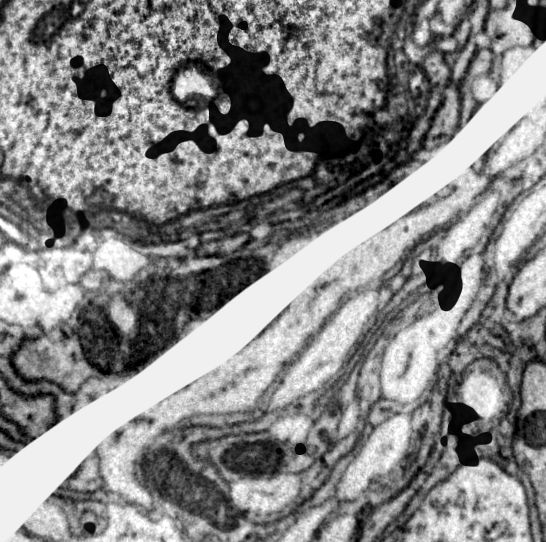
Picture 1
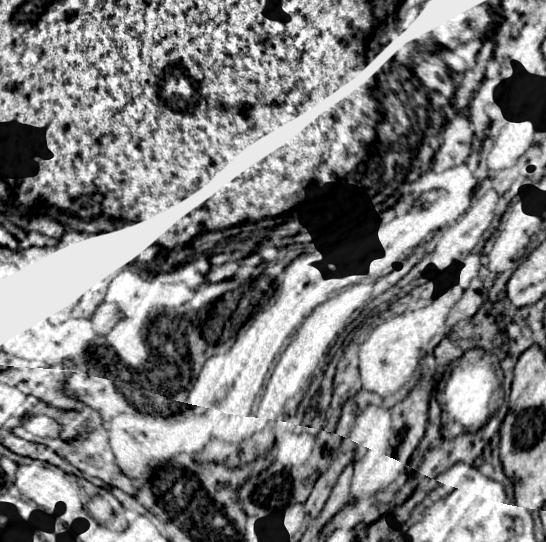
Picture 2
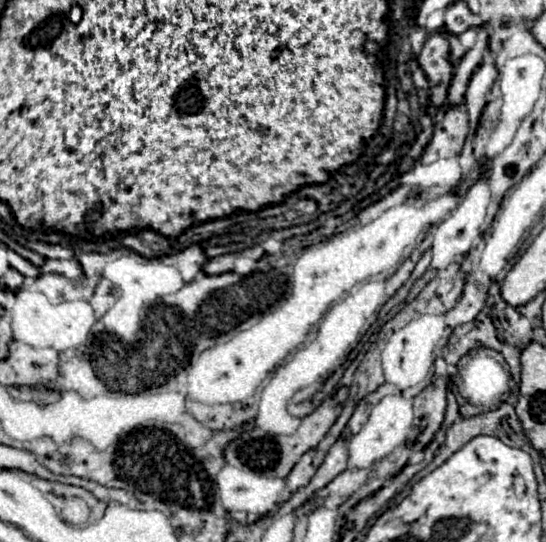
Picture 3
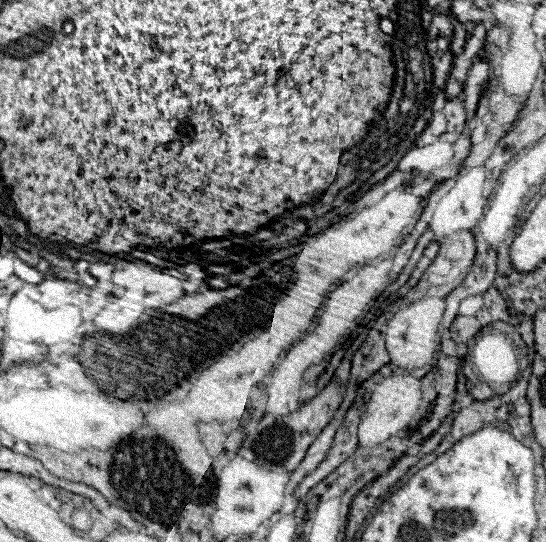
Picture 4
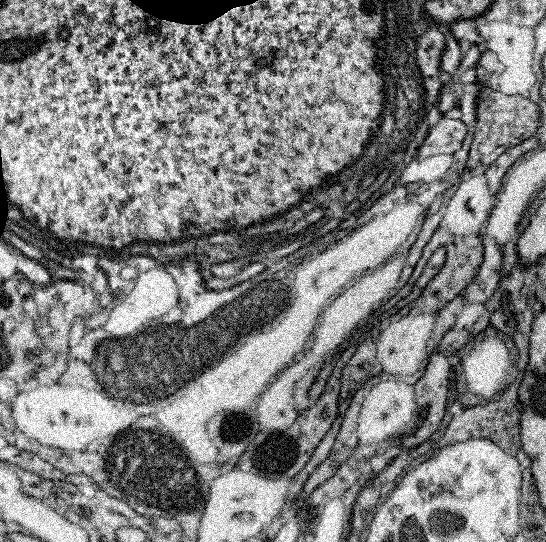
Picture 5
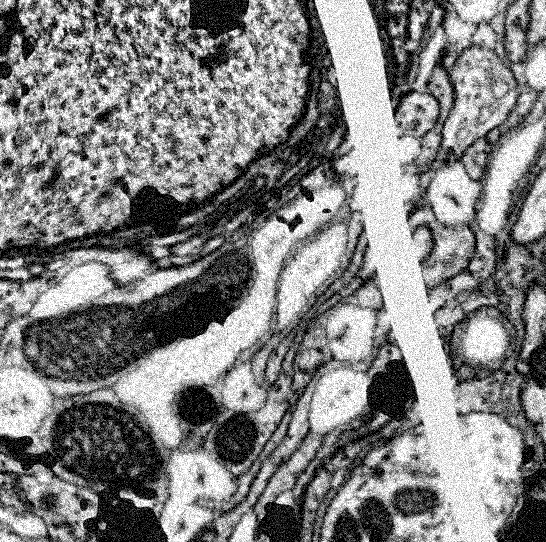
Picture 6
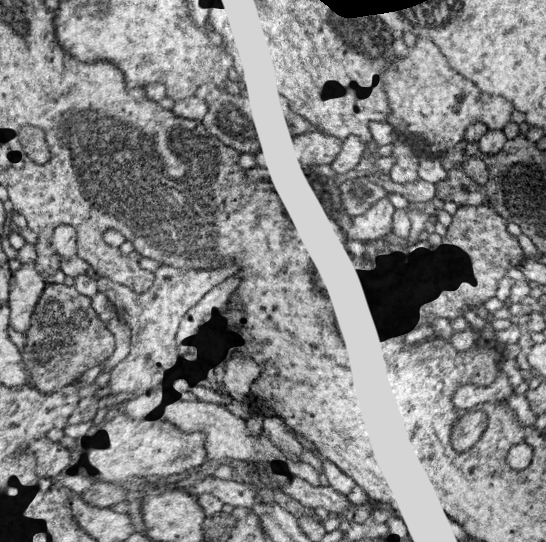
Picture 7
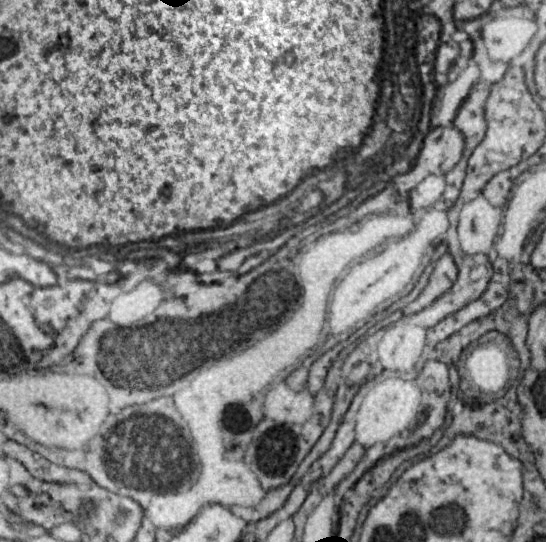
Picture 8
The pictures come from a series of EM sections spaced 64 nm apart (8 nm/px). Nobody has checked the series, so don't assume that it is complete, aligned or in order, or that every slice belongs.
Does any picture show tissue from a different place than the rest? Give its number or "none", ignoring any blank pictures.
7

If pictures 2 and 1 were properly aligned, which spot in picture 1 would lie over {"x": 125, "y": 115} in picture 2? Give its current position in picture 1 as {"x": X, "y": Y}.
{"x": 135, "y": 118}

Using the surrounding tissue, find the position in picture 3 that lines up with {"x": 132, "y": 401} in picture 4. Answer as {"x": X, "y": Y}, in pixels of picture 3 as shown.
{"x": 135, "y": 395}

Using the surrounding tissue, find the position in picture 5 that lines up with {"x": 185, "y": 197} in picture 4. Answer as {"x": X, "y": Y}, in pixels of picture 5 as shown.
{"x": 188, "y": 182}

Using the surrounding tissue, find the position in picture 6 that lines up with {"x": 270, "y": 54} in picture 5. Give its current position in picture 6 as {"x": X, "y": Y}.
{"x": 211, "y": 58}

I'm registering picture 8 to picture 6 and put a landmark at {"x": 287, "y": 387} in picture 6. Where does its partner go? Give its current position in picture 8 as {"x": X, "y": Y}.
{"x": 331, "y": 401}

